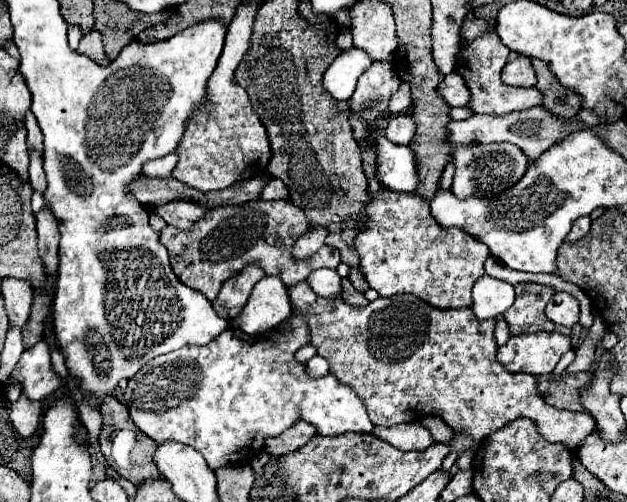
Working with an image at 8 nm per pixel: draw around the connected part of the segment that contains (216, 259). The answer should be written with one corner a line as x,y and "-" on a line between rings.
257,199
245,205
217,207
197,223
197,229
191,231
165,227
159,233
159,239
169,251
171,269
179,281
199,293
205,293
205,297
213,301
219,295
223,281
239,273
249,263
259,265
267,275
279,277
287,287
307,279
315,269
337,269
341,263
339,253
329,247
323,247
317,255
305,261
295,261
291,257
293,243
307,232
308,224
305,213
301,213
291,201

